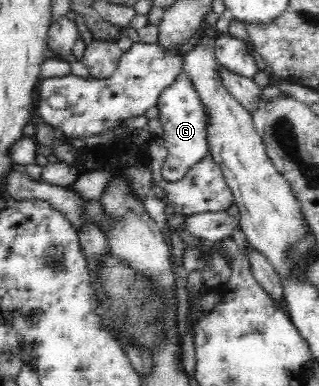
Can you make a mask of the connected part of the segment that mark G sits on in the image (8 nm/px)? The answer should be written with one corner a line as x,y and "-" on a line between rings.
181,71
167,88
161,91
156,105
159,109
159,120
163,125
163,139
167,147
167,156
161,168
162,177
169,182
178,181
185,173
208,153
206,129
208,124
204,105
188,78
188,73

